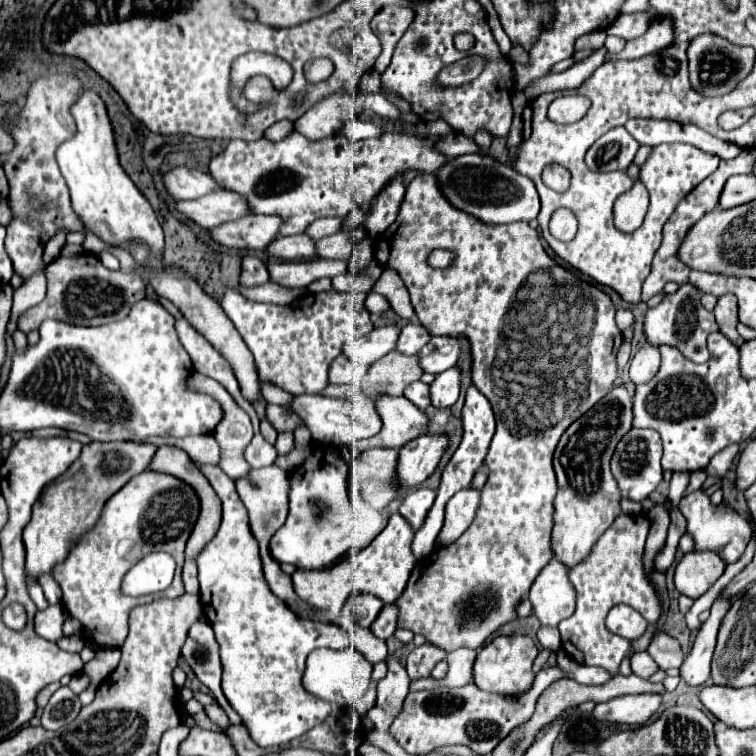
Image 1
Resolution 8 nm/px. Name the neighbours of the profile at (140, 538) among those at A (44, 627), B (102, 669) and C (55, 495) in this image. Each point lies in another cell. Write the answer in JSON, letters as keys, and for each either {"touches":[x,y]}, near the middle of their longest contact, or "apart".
{"A":{"touches":[64,609]},"B":{"touches":[110,648]},"C":{"touches":[99,517]}}

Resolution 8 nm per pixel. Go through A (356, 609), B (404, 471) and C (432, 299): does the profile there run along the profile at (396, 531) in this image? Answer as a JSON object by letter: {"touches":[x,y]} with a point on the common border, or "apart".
{"A":{"touches":[367,593]},"B":"apart","C":{"touches":[406,582]}}

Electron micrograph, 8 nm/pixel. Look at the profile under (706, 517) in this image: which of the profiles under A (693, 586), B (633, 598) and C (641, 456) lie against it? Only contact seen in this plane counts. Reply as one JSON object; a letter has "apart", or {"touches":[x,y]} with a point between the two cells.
{"A":{"touches":[714,553]},"B":"apart","C":"apart"}

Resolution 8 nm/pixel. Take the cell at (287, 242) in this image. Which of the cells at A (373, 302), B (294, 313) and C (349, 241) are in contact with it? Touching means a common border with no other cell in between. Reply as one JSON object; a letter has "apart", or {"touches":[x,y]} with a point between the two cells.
{"A":"apart","B":"apart","C":{"touches":[315,249]}}

